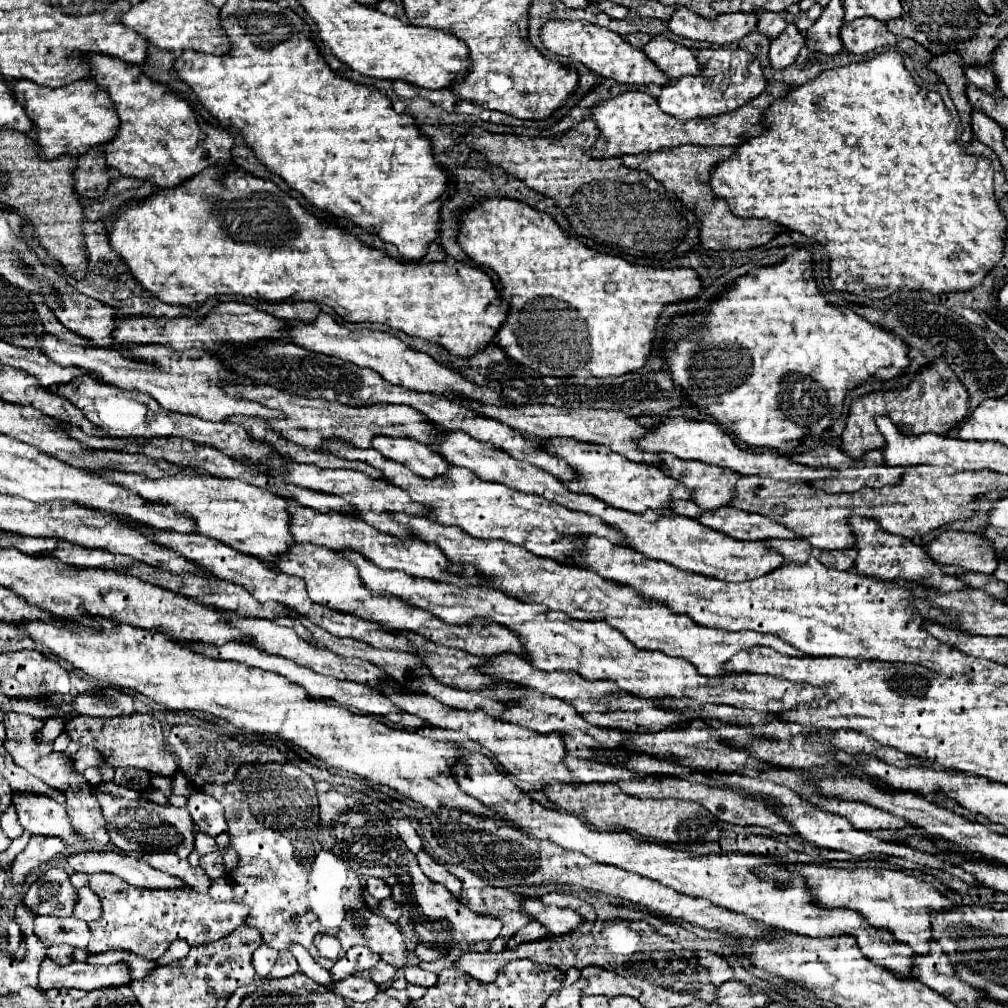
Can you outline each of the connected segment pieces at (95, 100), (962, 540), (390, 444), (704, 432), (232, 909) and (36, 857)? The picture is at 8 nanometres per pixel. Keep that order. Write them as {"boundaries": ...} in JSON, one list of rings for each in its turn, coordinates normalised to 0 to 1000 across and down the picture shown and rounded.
{"boundaries":[[[[13,80],[15,90],[23,90],[23,108],[35,124],[37,142],[41,146],[43,158],[55,158],[59,154],[78,156],[86,152],[90,146],[104,144],[110,140],[118,128],[118,114],[114,112],[114,104],[104,88],[100,88],[94,80],[74,80],[70,84],[61,86],[41,86],[33,80]]],[[[938,527],[922,543],[924,555],[934,561],[951,561],[959,566],[987,568],[989,553],[987,545],[979,539],[975,531],[955,529],[955,527]]],[[[372,434],[370,443],[380,449],[384,455],[394,457],[406,463],[416,473],[439,473],[445,467],[445,459],[432,449],[426,441],[420,441],[412,436],[388,436],[388,434]]],[[[676,414],[662,416],[654,424],[646,426],[646,430],[642,430],[634,438],[634,443],[638,447],[648,447],[648,449],[666,449],[680,457],[695,457],[701,461],[719,463],[733,471],[753,471],[753,473],[767,473],[767,475],[775,475],[775,477],[787,477],[787,475],[813,477],[813,475],[830,473],[828,465],[807,465],[807,463],[795,461],[795,459],[785,457],[783,453],[767,449],[767,447],[755,447],[755,449],[737,447],[729,441],[729,438],[717,426],[713,426],[709,420],[703,420],[703,418],[680,418]]],[[[108,868],[106,876],[104,884],[98,884],[102,896],[102,908],[98,914],[88,918],[92,928],[86,938],[88,947],[126,941],[134,947],[156,951],[166,943],[166,939],[174,932],[184,932],[188,938],[205,938],[219,930],[225,930],[225,926],[233,924],[237,918],[243,916],[247,906],[245,898],[241,896],[233,894],[215,896],[205,886],[189,884],[188,888],[184,884],[176,886],[176,884],[138,882],[120,874],[114,868]]],[[[33,828],[31,834],[27,836],[21,852],[25,858],[13,858],[13,872],[17,878],[23,876],[25,870],[21,868],[27,868],[27,864],[35,862],[37,858],[49,854],[51,850],[55,850],[61,842],[64,840],[64,836],[57,830],[41,830],[41,828]]]]}

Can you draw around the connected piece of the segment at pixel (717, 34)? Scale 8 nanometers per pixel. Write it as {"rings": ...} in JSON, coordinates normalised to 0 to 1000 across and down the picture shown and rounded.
{"rings":[[[674,7],[662,21],[662,29],[680,39],[703,41],[703,43],[727,43],[751,29],[749,13],[721,13],[709,19],[697,19],[682,7]]]}

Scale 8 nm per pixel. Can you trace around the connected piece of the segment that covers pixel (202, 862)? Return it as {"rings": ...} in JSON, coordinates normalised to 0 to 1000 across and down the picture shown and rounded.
{"rings":[[[211,844],[211,846],[205,846],[197,852],[197,860],[209,870],[209,872],[217,872],[217,870],[223,870],[224,863],[221,860],[221,854],[219,854],[219,846],[217,844]]]}

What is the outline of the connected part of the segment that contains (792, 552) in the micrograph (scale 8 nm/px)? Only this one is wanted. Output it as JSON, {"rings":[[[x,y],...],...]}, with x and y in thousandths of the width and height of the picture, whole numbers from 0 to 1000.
{"rings":[[[763,535],[759,537],[763,543],[771,545],[781,557],[791,557],[791,559],[801,559],[803,553],[811,553],[814,555],[814,551],[818,549],[818,545],[811,545],[805,539],[801,539],[799,535],[785,535],[785,537],[777,537],[777,535]]]}

